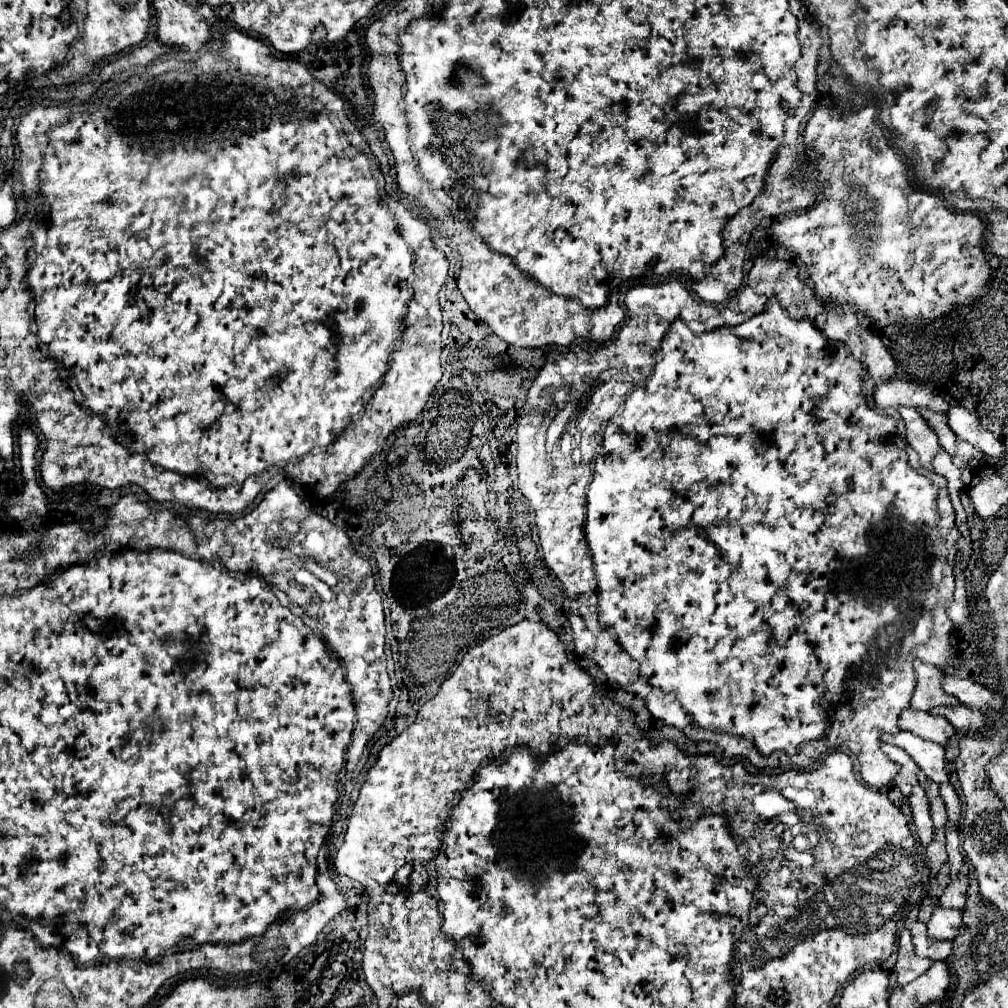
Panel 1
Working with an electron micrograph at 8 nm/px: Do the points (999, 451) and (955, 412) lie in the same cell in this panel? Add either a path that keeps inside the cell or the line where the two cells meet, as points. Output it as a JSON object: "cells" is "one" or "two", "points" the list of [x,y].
{"cells":"one","points":[[974,438]]}

